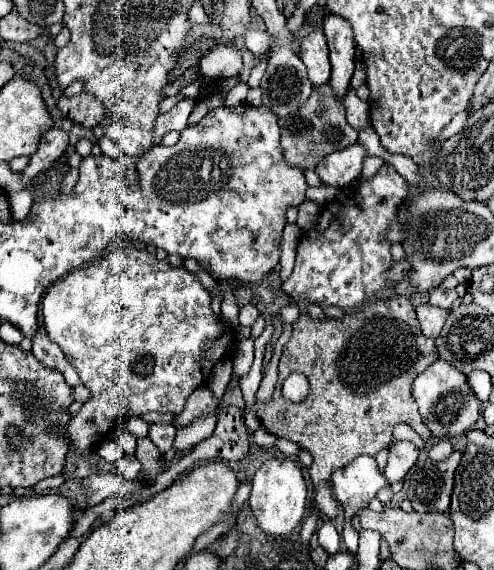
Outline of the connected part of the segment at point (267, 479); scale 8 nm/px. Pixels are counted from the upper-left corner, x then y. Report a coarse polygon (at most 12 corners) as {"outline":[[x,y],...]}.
{"outline":[[270,459],[252,479],[258,525],[286,539],[302,523],[306,481],[292,459]]}

